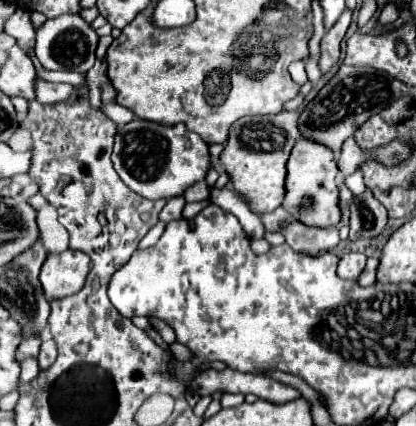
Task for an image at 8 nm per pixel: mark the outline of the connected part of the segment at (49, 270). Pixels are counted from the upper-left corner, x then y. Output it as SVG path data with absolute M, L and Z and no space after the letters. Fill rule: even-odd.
M67 249L59 255L49 255L41 269L41 285L47 299L61 299L81 291L89 271L91 261L83 251Z

